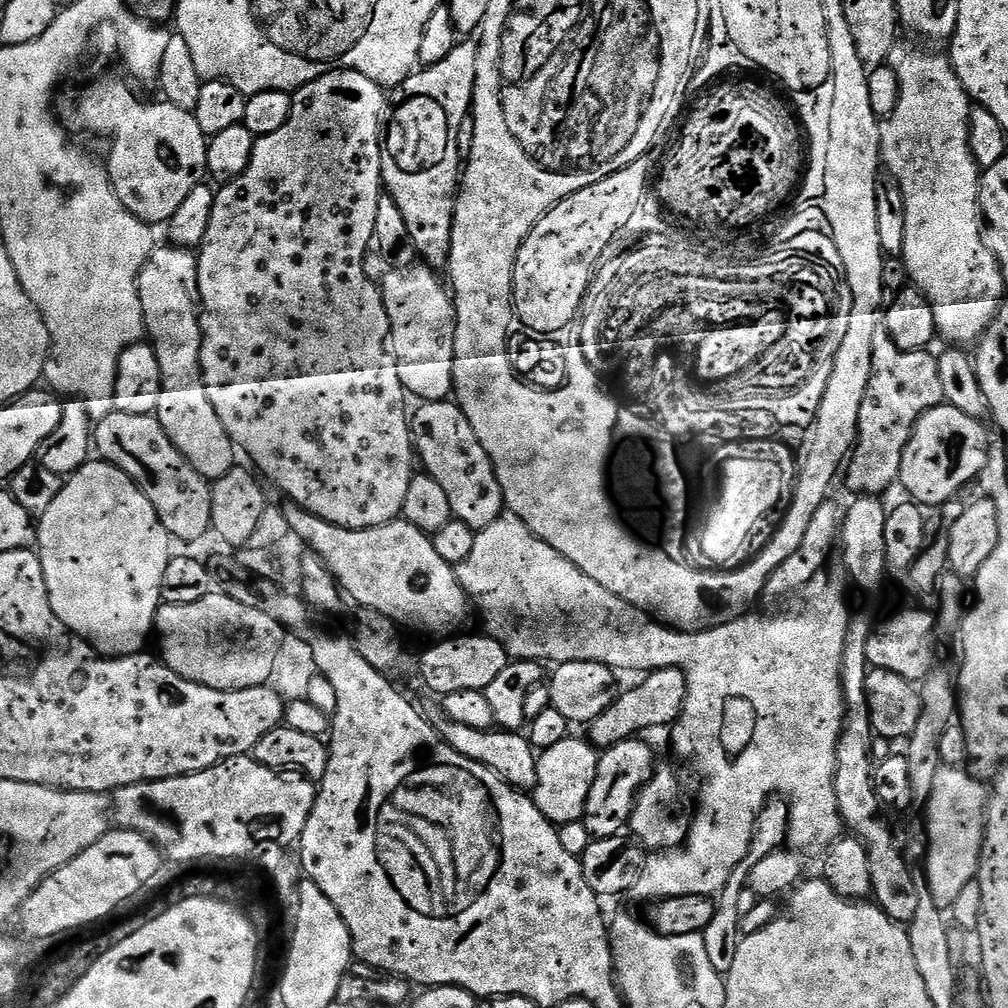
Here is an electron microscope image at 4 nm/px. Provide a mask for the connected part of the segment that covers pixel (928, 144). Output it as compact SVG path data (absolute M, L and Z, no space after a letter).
M908 48L901 60L893 59L892 68L900 83L900 101L892 117L880 129L882 164L900 183L906 198L906 242L902 253L908 279L932 306L939 335L956 346L972 346L987 332L1000 309L1006 277L996 255L984 241L984 225L980 214L980 173L972 150L972 110L974 101L968 95L947 55Z

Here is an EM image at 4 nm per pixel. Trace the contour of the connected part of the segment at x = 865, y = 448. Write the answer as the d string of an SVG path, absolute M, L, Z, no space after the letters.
M884 326L880 327L878 334L874 334L874 358L870 382L866 386L864 395L864 411L856 431L856 447L852 449L846 464L848 488L852 494L879 497L884 494L880 492L886 491L891 484L895 485L900 478L902 454L910 442L910 434L918 418L922 418L926 410L937 408L939 404L945 403L942 381L939 378L939 362L937 357L933 354L931 356L930 353L931 351L928 350L907 352L899 349Z

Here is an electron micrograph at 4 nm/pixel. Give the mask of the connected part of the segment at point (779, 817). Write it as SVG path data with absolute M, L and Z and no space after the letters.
M783 798L767 800L764 804L764 809L760 811L756 819L746 858L742 858L742 862L738 862L738 866L734 866L734 874L730 874L723 892L719 893L714 918L710 918L710 926L706 926L706 930L702 933L702 940L704 940L702 952L705 957L707 957L706 955L712 956L712 960L710 960L711 967L726 970L730 966L732 956L738 954L738 946L742 939L740 930L740 918L742 915L740 895L746 892L746 885L753 868L758 865L758 862L766 858L767 855L771 854L771 852L781 851L787 836L788 801Z

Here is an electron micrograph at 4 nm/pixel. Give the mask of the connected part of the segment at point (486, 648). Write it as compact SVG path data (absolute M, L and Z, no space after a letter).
M456 634L451 638L437 639L420 656L420 676L430 691L437 692L437 697L443 698L446 694L454 694L454 690L478 690L482 692L490 686L490 682L494 682L494 678L498 678L498 674L502 674L502 670L506 670L510 657L507 650L493 636L487 634L464 635Z

